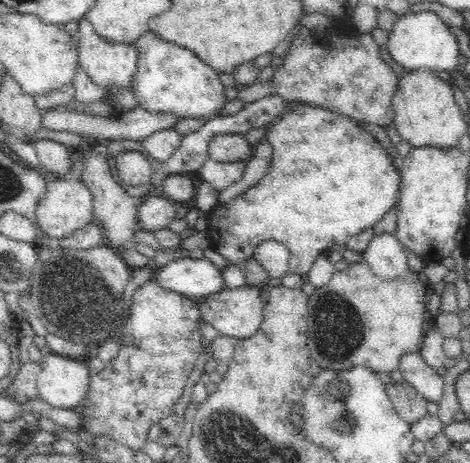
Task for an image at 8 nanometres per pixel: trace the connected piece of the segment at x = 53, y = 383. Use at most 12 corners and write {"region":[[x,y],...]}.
{"region":[[45,350],[39,398],[61,409],[86,403],[86,359]]}

